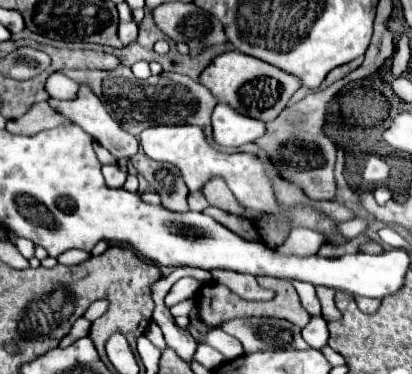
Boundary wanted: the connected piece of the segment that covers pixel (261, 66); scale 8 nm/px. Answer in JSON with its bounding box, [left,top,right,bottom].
[199,50,301,122]

